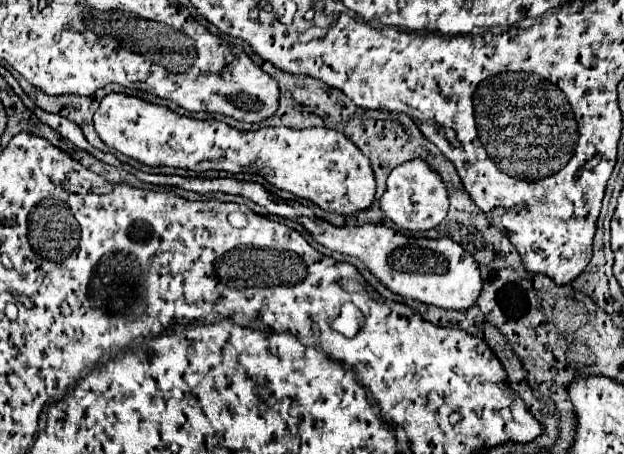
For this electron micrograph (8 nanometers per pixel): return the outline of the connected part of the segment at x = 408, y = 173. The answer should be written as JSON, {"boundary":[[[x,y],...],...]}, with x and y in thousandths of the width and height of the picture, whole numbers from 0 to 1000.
{"boundary":[[[659,352],[652,361],[636,366],[623,392],[620,392],[620,419],[611,432],[611,467],[620,485],[627,485],[633,498],[639,498],[649,511],[675,511],[691,507],[707,493],[707,485],[716,476],[720,441],[713,405],[707,401],[704,383],[694,379],[688,361],[678,352]]]}

